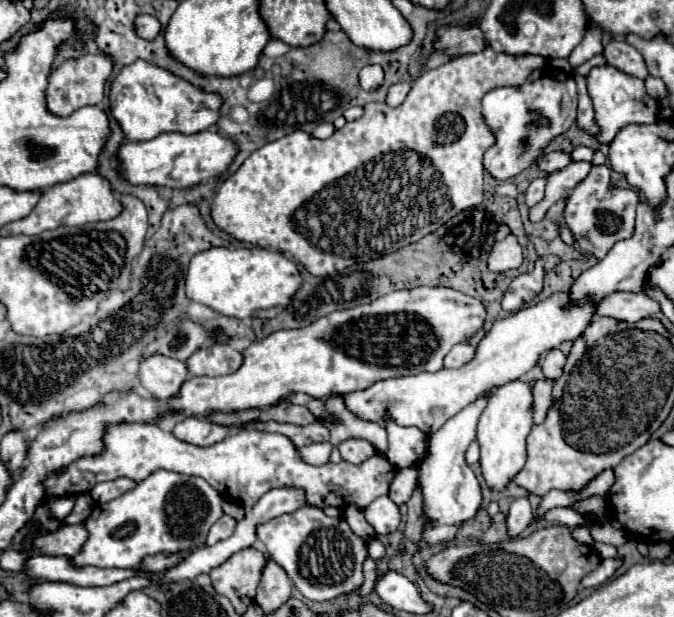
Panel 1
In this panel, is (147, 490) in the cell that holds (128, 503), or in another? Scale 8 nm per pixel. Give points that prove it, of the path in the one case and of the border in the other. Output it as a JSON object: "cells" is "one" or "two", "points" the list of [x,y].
{"cells":"one","points":[[138,497]]}

